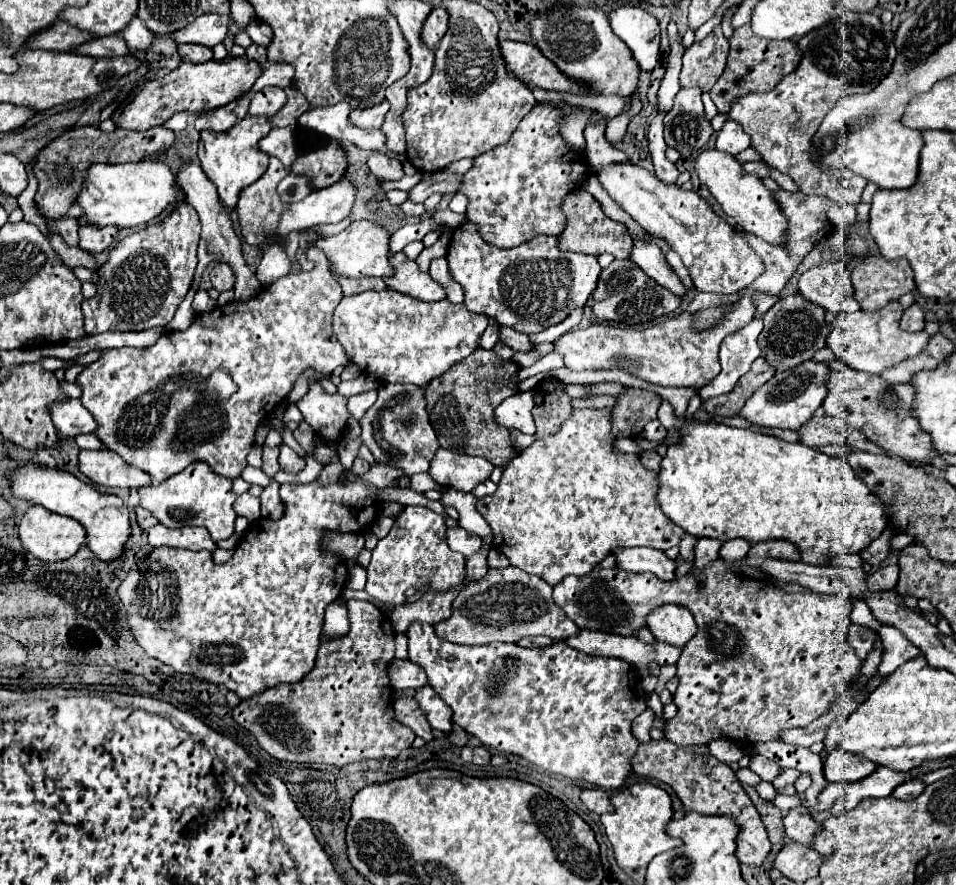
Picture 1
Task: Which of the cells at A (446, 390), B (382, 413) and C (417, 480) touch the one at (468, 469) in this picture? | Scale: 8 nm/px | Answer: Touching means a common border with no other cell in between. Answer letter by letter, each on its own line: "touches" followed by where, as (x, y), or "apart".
A: touches (468, 454)
B: touches (431, 459)
C: touches (436, 480)

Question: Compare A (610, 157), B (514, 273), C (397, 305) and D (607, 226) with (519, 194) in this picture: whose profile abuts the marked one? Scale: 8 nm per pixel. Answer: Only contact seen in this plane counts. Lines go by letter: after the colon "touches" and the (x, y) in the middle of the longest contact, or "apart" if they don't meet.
A: touches (586, 158)
B: touches (512, 246)
C: apart
D: touches (563, 211)

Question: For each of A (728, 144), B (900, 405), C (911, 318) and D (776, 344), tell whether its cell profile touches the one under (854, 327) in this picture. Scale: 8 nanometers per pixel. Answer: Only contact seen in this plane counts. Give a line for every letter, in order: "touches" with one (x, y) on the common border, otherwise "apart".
A: apart
B: touches (855, 369)
C: touches (906, 330)
D: touches (827, 335)

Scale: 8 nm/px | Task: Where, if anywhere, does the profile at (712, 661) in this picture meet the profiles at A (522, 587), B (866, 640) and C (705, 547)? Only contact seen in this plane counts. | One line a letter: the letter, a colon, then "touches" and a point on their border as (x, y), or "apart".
A: touches (563, 610)
B: touches (851, 645)
C: touches (706, 564)

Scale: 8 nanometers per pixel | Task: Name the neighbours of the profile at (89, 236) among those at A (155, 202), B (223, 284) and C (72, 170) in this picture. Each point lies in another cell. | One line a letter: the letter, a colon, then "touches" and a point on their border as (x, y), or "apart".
A: touches (102, 227)
B: apart
C: apart

